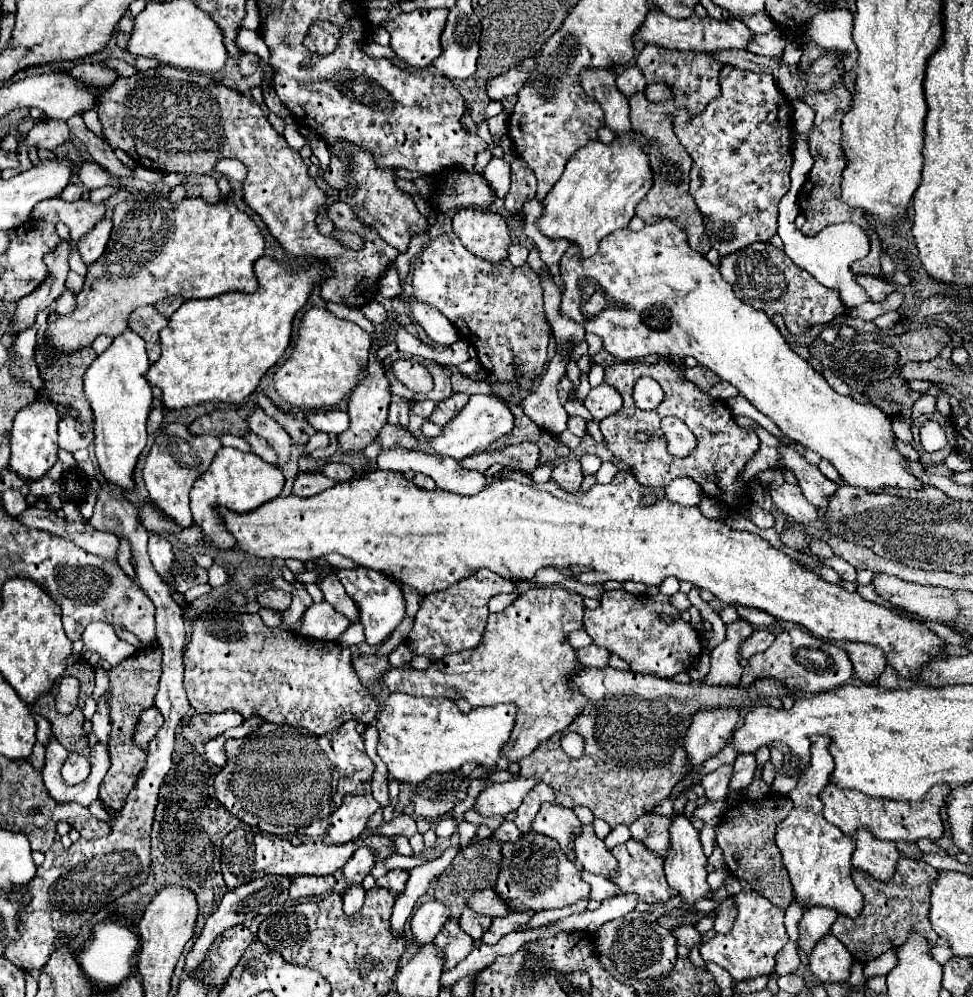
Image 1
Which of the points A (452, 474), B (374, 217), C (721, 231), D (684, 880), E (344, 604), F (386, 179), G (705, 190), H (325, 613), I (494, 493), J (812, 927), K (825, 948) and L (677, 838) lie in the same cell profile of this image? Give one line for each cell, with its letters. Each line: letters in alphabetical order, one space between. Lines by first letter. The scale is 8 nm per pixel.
A
B F
C G
D L
E
H
I
J
K

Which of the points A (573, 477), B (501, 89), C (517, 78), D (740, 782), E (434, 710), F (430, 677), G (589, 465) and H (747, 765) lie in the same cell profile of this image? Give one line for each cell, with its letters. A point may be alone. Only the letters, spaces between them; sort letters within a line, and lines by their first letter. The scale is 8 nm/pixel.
A
B C
D H
E
F
G

